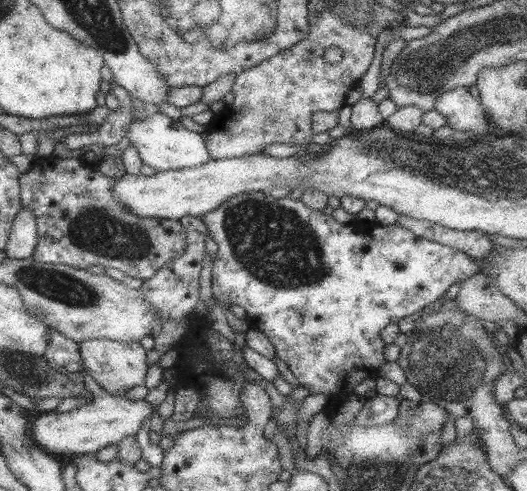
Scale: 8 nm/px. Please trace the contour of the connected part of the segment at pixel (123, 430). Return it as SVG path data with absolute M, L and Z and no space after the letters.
M83 368L79 375L84 379L86 394L91 394L94 400L91 403L75 408L71 411L58 413L56 411L43 412L37 419L32 422L31 440L35 442L37 448L45 450L45 452L55 456L57 454L94 454L97 451L111 445L118 446L120 440L127 436L137 436L143 421L147 417L151 418L154 412L157 412L158 406L153 406L145 400L130 400L124 396L110 395L105 389L96 383L89 373Z

